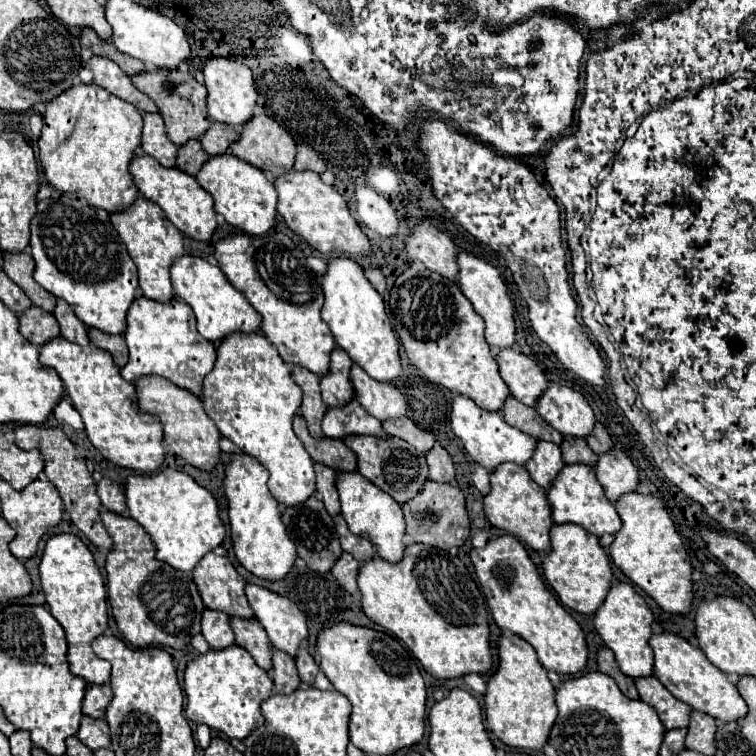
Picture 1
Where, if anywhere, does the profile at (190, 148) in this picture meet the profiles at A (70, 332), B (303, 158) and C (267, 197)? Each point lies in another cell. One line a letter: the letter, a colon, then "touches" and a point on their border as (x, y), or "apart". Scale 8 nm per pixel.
A: apart
B: apart
C: touches (201, 165)

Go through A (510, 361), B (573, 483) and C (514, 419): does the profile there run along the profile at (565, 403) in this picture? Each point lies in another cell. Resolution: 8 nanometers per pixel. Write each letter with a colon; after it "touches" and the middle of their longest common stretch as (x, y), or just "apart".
A: touches (541, 394)
B: apart
C: touches (547, 422)

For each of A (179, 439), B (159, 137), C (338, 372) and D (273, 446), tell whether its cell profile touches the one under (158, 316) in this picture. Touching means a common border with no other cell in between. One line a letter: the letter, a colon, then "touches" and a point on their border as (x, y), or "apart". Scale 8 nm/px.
A: touches (168, 380)
B: apart
C: apart
D: touches (210, 369)

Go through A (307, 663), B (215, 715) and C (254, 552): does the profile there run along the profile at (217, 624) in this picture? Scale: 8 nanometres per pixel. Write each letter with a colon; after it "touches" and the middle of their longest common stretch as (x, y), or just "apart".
A: apart
B: touches (223, 646)
C: apart

